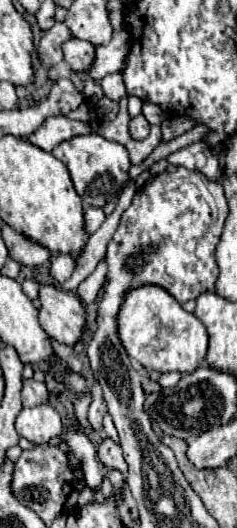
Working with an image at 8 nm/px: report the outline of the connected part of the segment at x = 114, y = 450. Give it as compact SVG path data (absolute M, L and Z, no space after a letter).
M106 438L98 446L98 458L106 470L126 470L128 468L124 462L124 456L122 456L122 448L118 444L114 444L110 438Z

